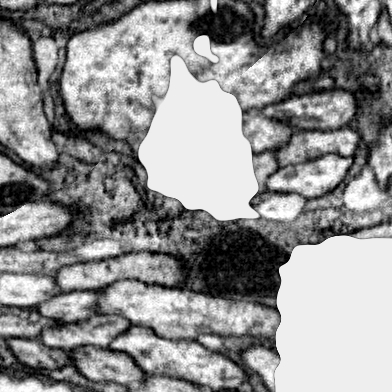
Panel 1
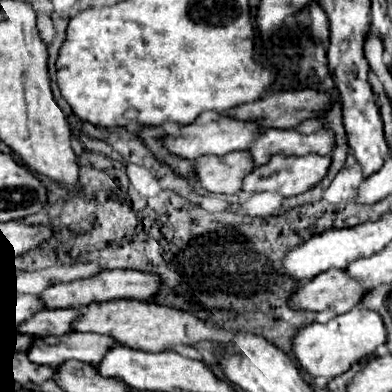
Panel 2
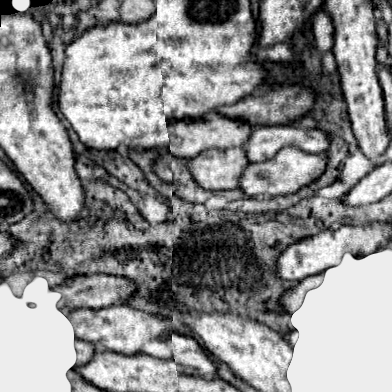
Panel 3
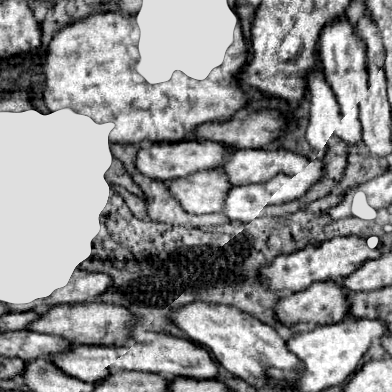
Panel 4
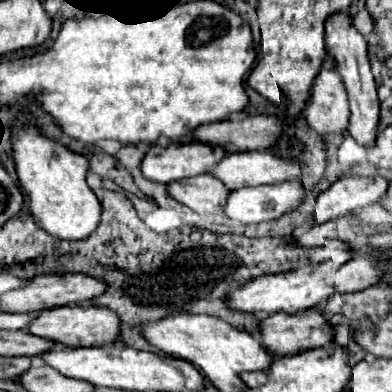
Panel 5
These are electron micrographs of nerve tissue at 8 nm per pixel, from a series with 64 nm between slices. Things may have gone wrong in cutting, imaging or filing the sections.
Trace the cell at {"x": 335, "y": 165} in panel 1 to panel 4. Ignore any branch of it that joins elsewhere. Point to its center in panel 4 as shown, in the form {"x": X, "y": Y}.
{"x": 251, "y": 204}

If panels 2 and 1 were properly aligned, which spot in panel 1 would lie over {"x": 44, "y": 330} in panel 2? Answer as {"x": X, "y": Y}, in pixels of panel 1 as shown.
{"x": 46, "y": 313}

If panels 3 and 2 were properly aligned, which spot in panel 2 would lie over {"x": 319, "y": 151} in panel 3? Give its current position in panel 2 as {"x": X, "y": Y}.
{"x": 313, "y": 155}

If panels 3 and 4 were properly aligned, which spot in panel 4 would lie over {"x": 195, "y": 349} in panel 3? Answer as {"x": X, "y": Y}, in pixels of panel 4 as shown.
{"x": 203, "y": 354}

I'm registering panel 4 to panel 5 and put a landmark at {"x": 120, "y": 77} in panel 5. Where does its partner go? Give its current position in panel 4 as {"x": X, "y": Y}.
{"x": 110, "y": 76}

